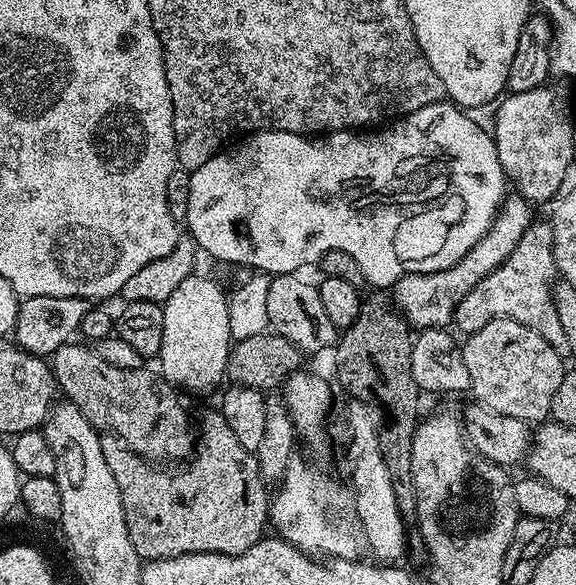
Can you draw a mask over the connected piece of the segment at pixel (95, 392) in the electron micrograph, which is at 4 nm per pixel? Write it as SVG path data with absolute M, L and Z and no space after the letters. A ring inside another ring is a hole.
M71 342L60 346L52 357L52 371L55 385L60 389L69 403L75 404L88 418L92 427L102 434L113 434L138 456L149 457L151 461L162 462L167 456L170 460L178 460L181 456L191 455L190 447L195 447L196 436L190 433L190 416L182 405L179 389L165 379L157 371L149 372L149 367L117 368L108 366L94 353L93 347L82 342Z

